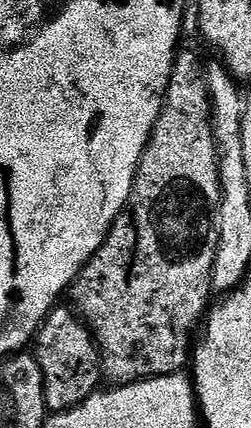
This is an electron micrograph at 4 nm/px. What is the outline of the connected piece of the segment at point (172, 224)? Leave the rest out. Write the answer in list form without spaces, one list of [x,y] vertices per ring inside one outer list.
[[[184,47],[176,51],[173,70],[169,78],[167,92],[163,95],[163,109],[155,123],[153,134],[141,154],[141,162],[137,166],[137,174],[133,182],[131,197],[123,213],[111,228],[107,241],[100,246],[97,254],[83,267],[81,274],[76,278],[69,296],[72,296],[74,307],[78,309],[84,320],[87,321],[92,332],[95,333],[95,343],[99,346],[101,368],[119,384],[130,384],[137,380],[146,380],[152,376],[173,376],[180,371],[179,368],[188,363],[189,353],[193,348],[193,337],[197,329],[204,323],[212,303],[213,289],[211,286],[211,271],[215,261],[215,246],[217,243],[217,224],[214,219],[207,217],[207,200],[219,200],[219,155],[215,149],[215,137],[211,135],[211,95],[207,85],[207,69],[205,60],[202,60],[193,49]]]

